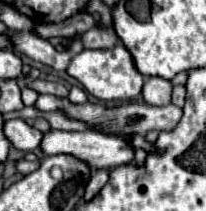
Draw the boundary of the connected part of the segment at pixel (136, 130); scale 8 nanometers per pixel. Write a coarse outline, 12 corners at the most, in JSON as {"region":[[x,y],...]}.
{"region":[[38,95],[40,111],[62,111],[104,135],[172,131],[176,105],[118,107]]}

